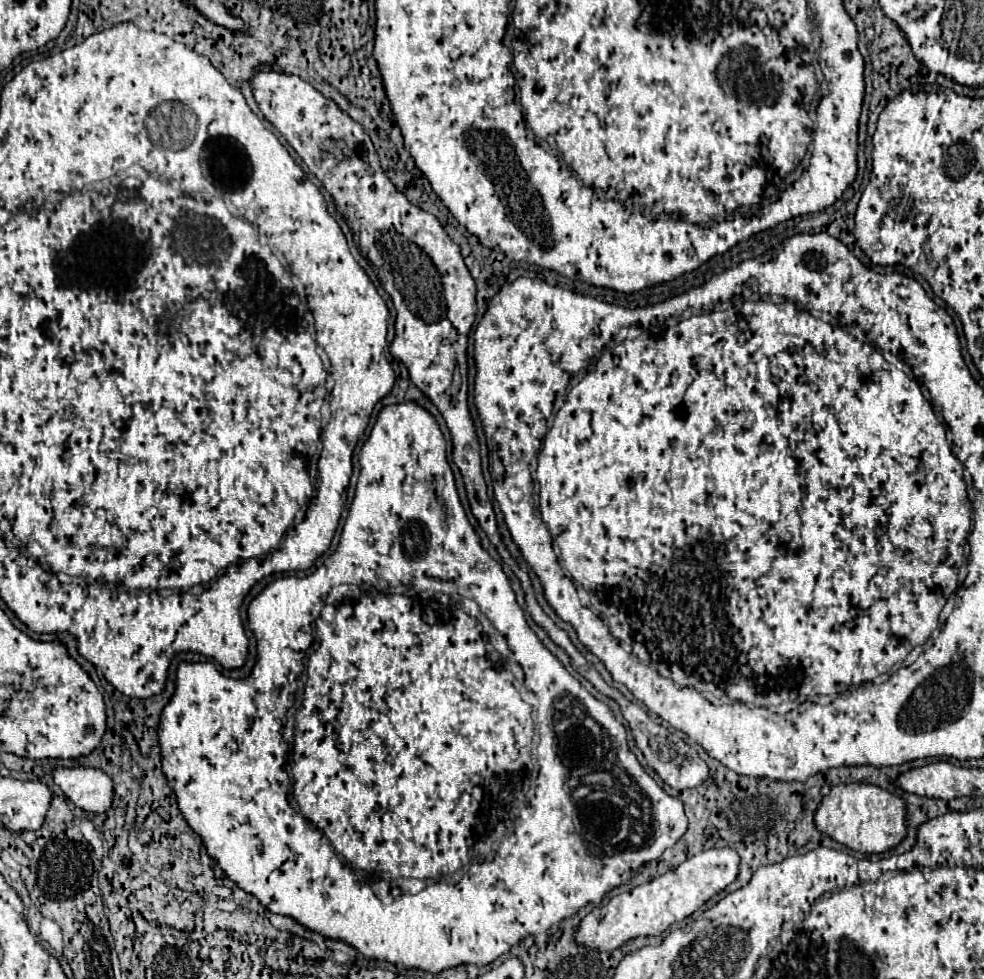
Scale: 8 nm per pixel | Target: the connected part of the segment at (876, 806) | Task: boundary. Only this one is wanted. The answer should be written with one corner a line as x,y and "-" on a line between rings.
838,784
824,796
814,814
816,828
822,834
828,834
836,842
862,854
882,854
896,848
906,836
906,820
906,800
874,784

